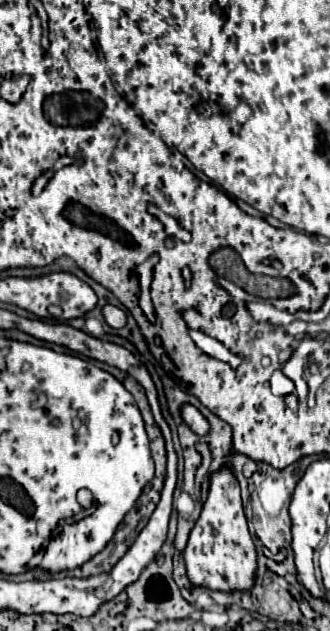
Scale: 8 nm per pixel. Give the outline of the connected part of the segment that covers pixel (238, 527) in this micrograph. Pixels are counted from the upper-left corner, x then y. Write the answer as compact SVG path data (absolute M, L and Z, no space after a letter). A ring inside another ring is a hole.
M230 467L210 473L208 499L202 505L202 513L190 531L188 545L184 549L186 573L192 585L208 587L212 591L248 591L256 579L256 547L248 531L248 521L240 499L240 485Z

